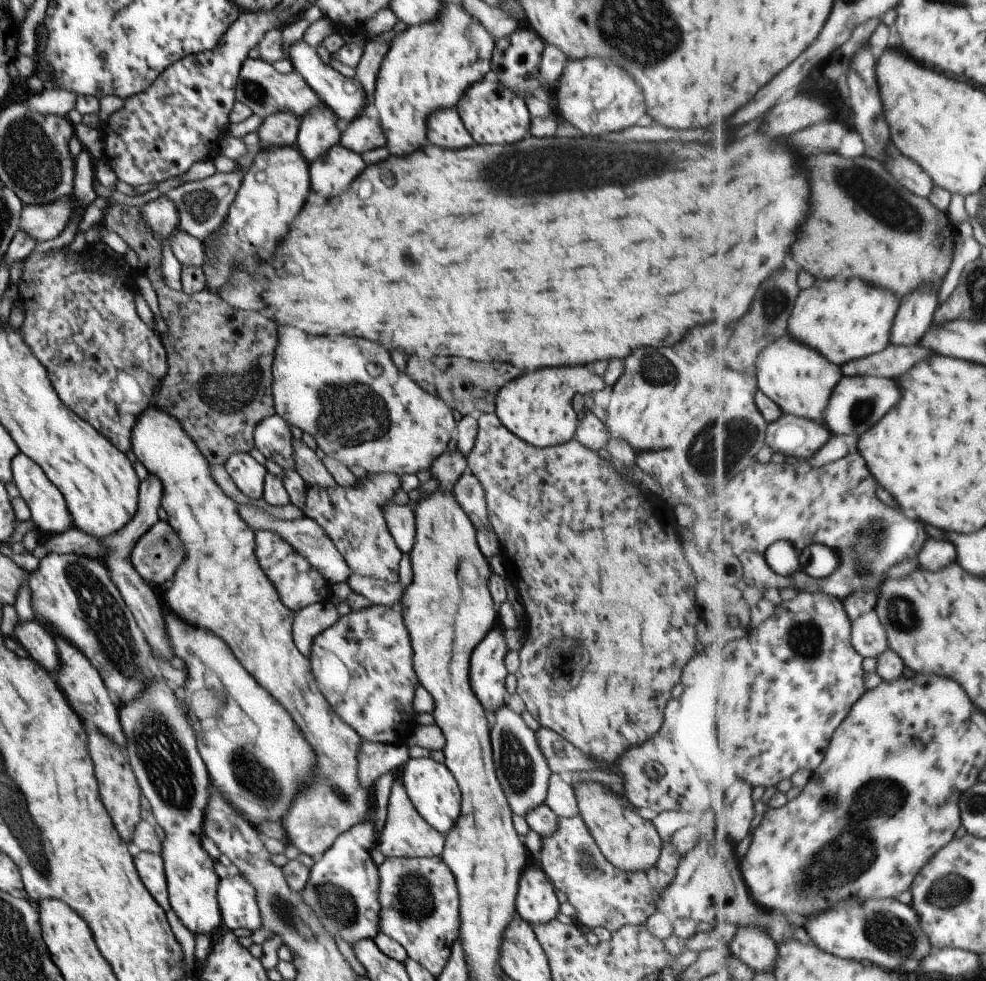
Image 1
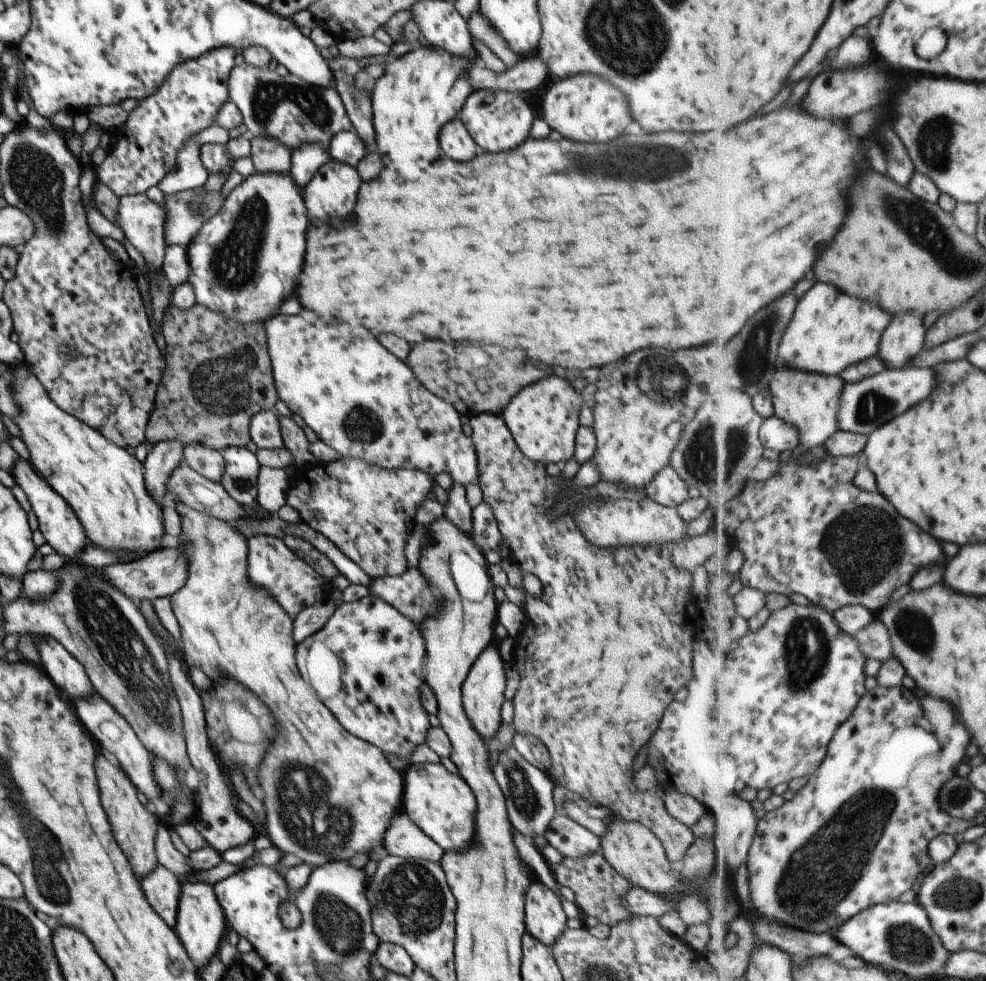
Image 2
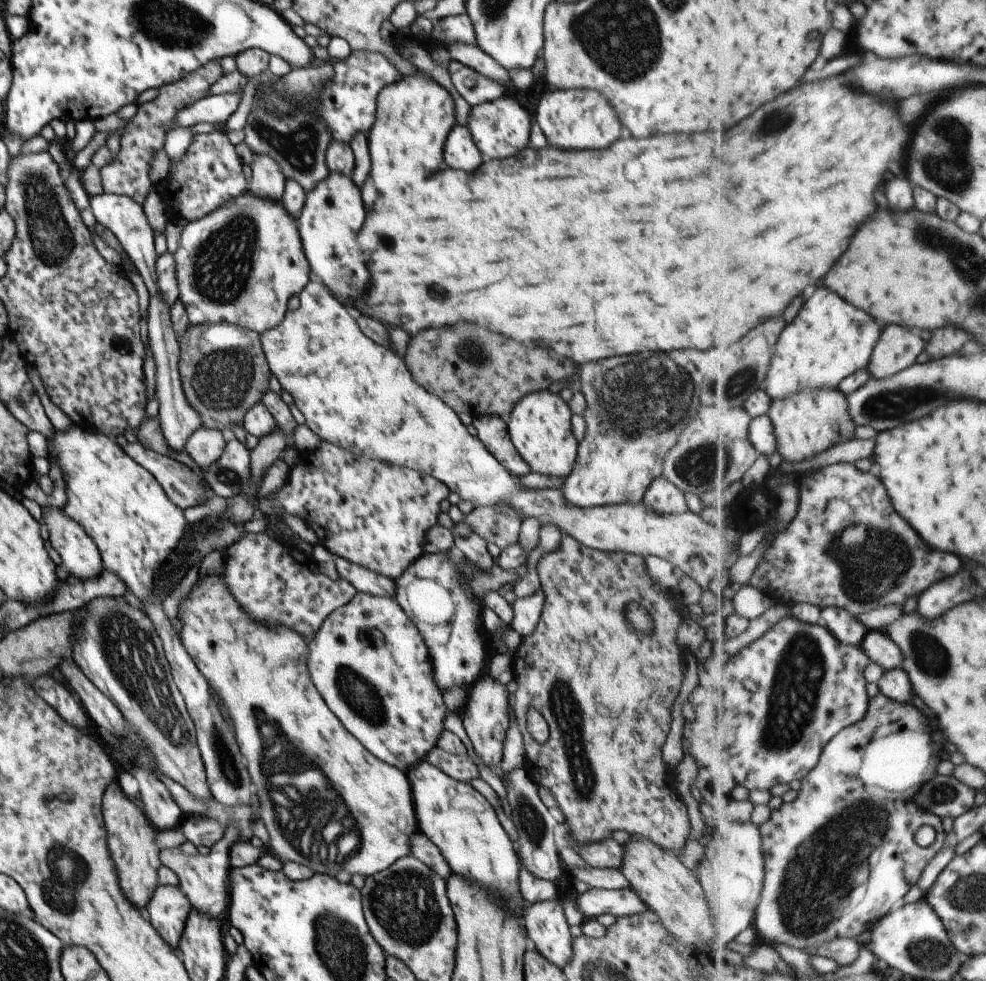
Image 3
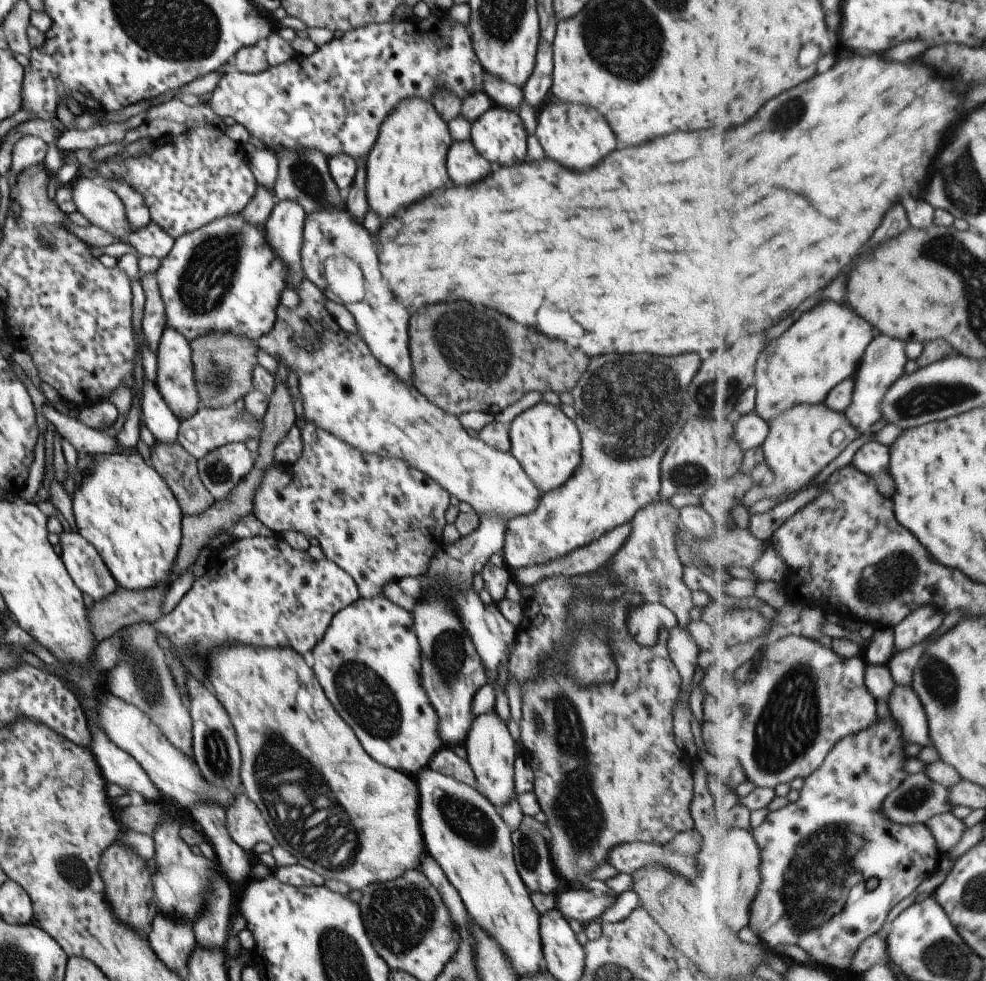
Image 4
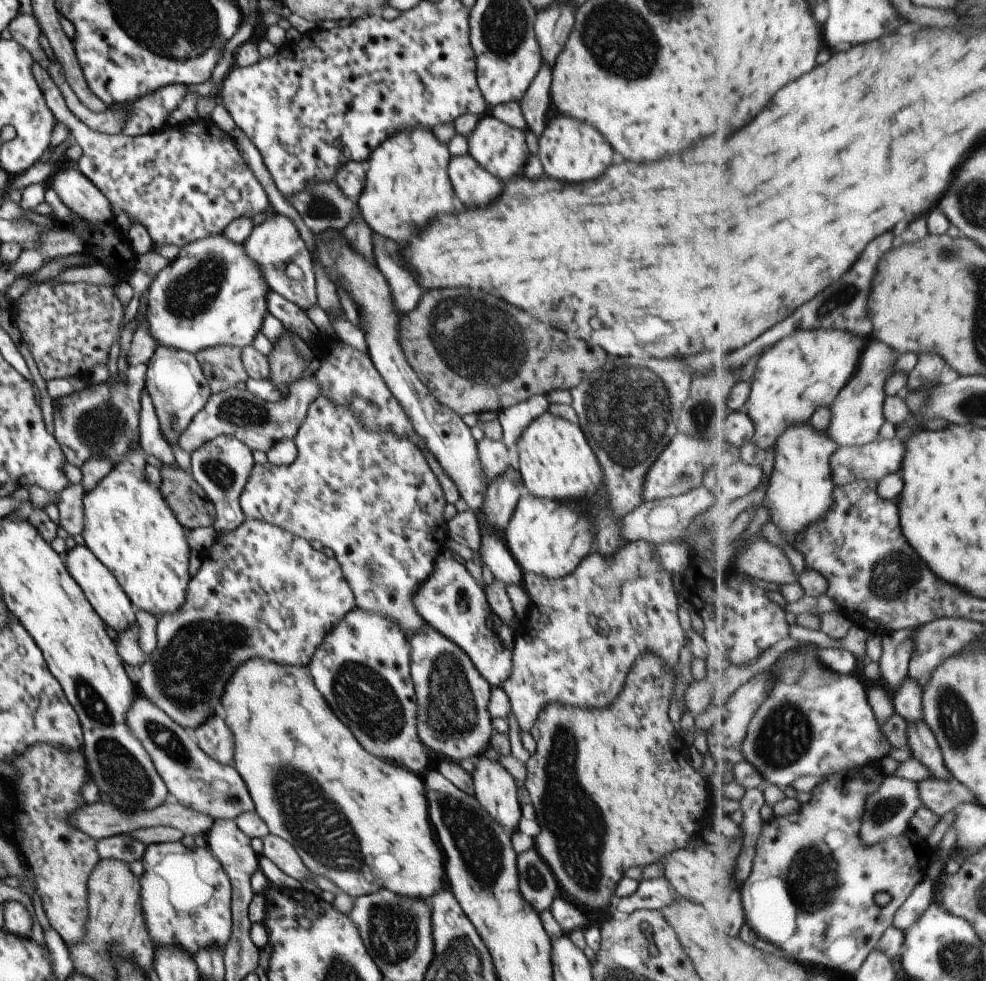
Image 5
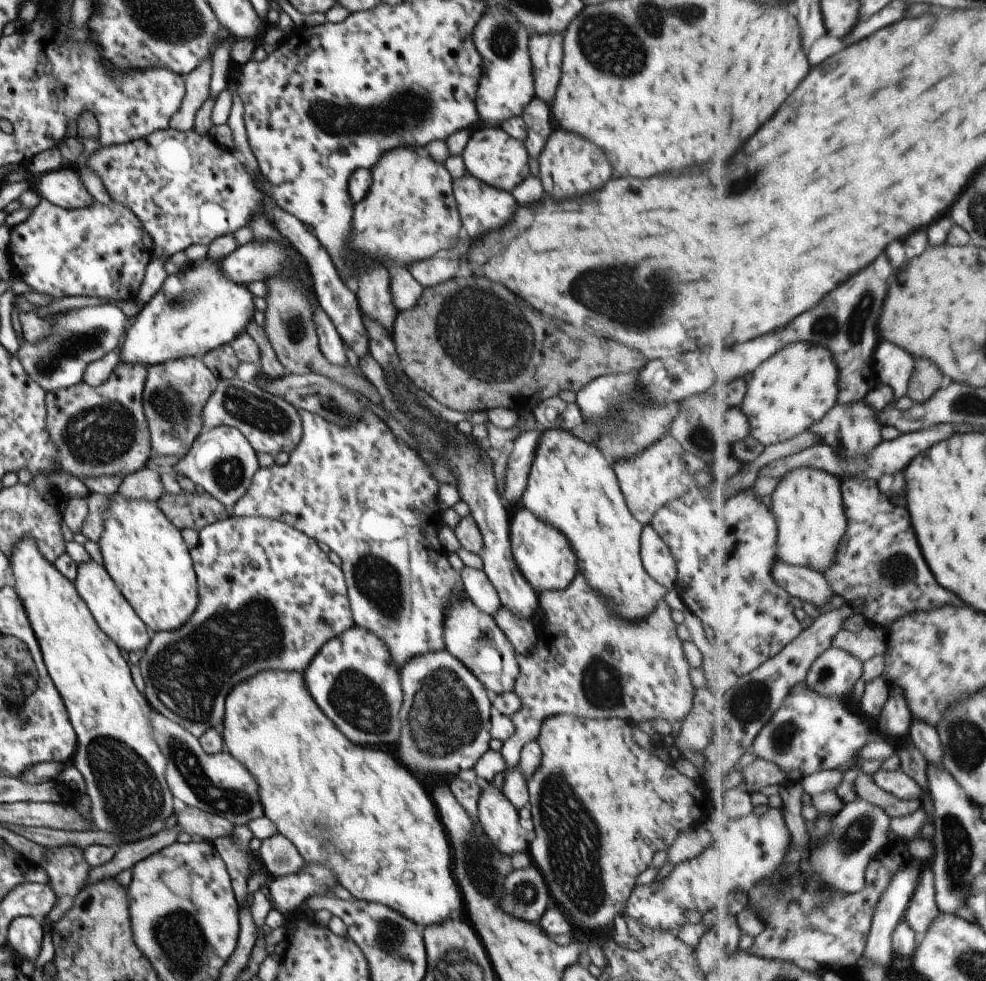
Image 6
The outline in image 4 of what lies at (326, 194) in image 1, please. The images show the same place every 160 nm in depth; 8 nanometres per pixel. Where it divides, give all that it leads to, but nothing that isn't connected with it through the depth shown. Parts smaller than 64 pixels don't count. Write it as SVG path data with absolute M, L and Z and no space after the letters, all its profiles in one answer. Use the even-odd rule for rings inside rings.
M345 206L341 209L339 207L315 209L304 215L299 256L304 278L312 282L327 300L344 306L347 312L350 312L351 316L353 316L357 334L361 337L361 340L365 341L371 354L381 364L390 368L391 372L394 372L399 380L412 385L410 382L411 365L408 353L408 318L410 316L395 302L389 288L385 286L385 282L383 282L383 278L379 274L379 268L377 268L377 256L375 256L375 250L371 246L371 238L367 236L365 228L361 224L357 224L355 219L351 220Z

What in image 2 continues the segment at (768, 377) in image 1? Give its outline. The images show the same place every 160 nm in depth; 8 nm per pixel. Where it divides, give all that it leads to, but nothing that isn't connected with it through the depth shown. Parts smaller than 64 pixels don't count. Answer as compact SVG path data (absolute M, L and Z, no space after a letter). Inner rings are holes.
M777 366L770 382L776 415L800 430L802 450L811 449L833 436L839 428L838 412L846 380L841 375L807 372Z

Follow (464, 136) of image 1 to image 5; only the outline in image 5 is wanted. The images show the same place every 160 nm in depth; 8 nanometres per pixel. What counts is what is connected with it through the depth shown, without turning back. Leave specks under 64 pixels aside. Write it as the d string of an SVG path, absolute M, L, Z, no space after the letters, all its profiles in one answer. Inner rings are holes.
M468 152L450 157L447 174L453 192L465 206L487 204L501 192L500 180L481 168Z

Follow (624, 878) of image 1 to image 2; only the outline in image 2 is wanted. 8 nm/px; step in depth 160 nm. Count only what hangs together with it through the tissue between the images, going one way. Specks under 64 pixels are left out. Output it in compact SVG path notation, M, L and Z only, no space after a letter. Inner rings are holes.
M599 851L580 857L562 856L557 864L548 868L560 886L567 886L573 892L574 904L581 909L583 914L593 916L597 922L605 924L608 928L633 917L621 904L632 885L609 866Z

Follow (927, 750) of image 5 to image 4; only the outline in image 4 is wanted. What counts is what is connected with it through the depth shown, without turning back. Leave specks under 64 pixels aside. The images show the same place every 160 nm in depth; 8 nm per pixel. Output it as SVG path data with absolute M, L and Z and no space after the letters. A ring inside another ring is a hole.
M895 685L888 698L891 714L900 722L907 743L922 747L932 742L928 716L913 685Z

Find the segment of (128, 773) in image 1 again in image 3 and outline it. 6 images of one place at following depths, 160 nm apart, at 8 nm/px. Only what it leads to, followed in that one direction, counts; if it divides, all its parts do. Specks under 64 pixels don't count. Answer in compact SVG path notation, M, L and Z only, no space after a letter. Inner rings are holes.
M117 780L111 781L105 787L100 807L106 830L106 845L118 874L118 885L127 900L139 910L143 910L158 885L157 868L161 864L158 857L159 848L154 837L157 830L152 827L142 810L135 807L130 797L119 789Z

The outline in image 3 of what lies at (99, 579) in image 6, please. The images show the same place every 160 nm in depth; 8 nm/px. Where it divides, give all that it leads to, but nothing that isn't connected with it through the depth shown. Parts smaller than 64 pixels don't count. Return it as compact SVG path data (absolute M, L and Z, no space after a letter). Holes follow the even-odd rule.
M41 505L41 520L47 526L49 544L57 554L59 554L64 570L68 570L69 575L76 576L80 579L93 578L103 569L99 556L99 551L93 540L87 533L75 522L68 517L59 507L52 505Z

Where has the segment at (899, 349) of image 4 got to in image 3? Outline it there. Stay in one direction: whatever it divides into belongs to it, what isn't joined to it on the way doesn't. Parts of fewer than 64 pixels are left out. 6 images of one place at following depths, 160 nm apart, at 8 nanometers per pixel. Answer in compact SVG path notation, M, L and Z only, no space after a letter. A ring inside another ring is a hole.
M891 324L882 332L867 367L875 380L881 380L912 367L919 354L926 351L927 342L919 336L919 330Z

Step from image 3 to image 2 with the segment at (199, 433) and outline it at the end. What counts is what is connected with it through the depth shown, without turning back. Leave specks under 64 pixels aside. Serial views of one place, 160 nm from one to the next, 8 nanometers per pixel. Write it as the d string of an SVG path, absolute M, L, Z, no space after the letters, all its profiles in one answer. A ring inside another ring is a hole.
M188 444L182 450L182 460L185 465L207 480L219 483L223 476L224 460L219 451L200 444Z

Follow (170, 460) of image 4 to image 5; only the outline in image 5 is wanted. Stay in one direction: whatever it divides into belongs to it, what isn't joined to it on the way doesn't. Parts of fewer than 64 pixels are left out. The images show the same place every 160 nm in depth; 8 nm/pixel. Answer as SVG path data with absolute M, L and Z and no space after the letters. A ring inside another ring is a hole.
M161 463L158 471L158 489L179 524L190 529L211 527L214 506L205 491L194 481L190 471L184 471L176 463L171 466Z

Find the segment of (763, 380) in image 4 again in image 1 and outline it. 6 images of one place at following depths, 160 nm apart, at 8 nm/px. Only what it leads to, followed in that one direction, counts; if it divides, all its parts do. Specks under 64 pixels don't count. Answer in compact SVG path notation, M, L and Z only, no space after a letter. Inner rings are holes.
M859 278L817 280L815 286L800 291L790 316L788 332L794 339L815 347L831 362L841 367L847 364L849 360L857 360L857 358L865 358L883 352L889 344L892 344L892 333L894 332L897 310L899 310L899 302L901 300L895 292L871 286L871 284L867 284L865 280L859 280Z

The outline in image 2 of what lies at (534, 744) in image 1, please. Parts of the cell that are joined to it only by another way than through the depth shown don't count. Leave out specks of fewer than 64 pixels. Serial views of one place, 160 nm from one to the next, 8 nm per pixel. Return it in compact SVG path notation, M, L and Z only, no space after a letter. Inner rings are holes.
M512 742L504 750L497 754L497 760L492 767L495 782L503 793L507 818L511 826L520 832L526 839L533 835L543 834L545 827L553 816L552 788L555 784L547 776L546 771L535 768L524 759L520 752L512 745Z

